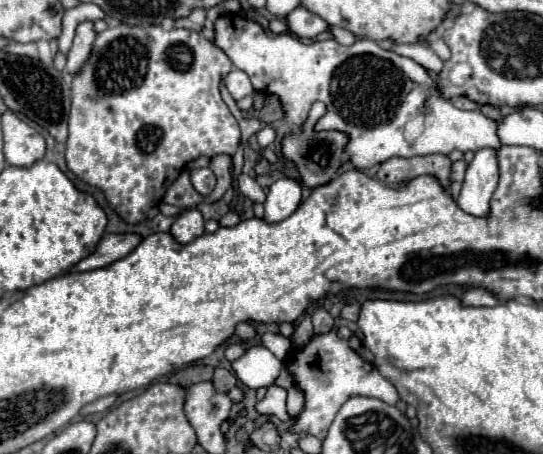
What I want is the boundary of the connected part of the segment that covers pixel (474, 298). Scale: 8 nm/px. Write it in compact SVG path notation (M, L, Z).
M469 289L461 297L463 301L467 301L467 305L497 305L499 303L497 295L487 289Z

